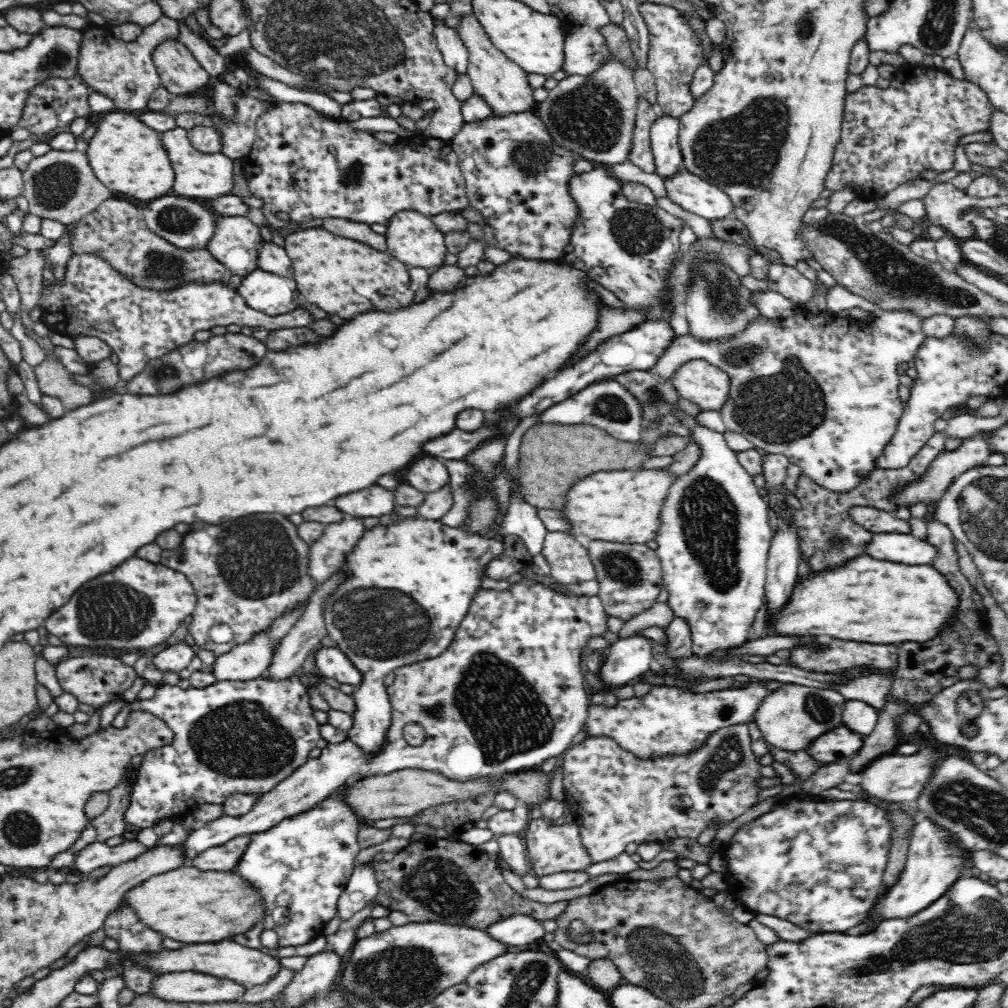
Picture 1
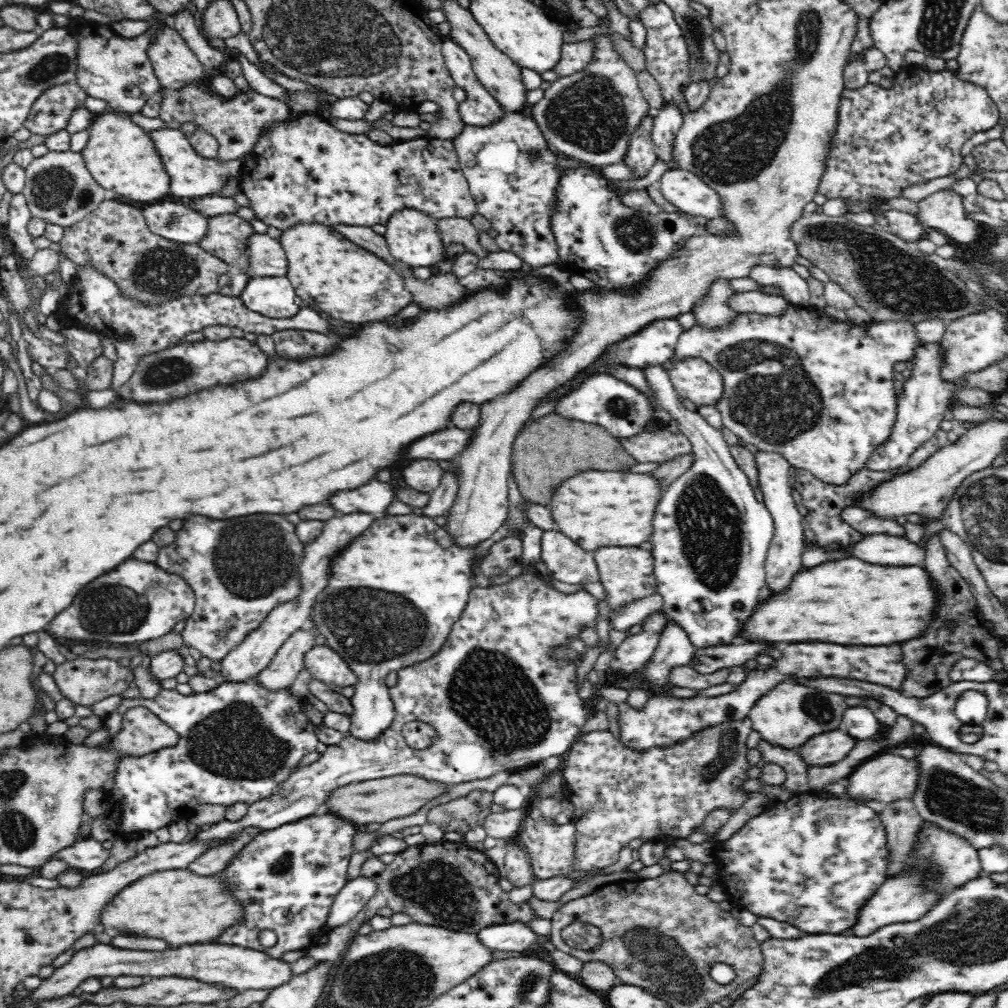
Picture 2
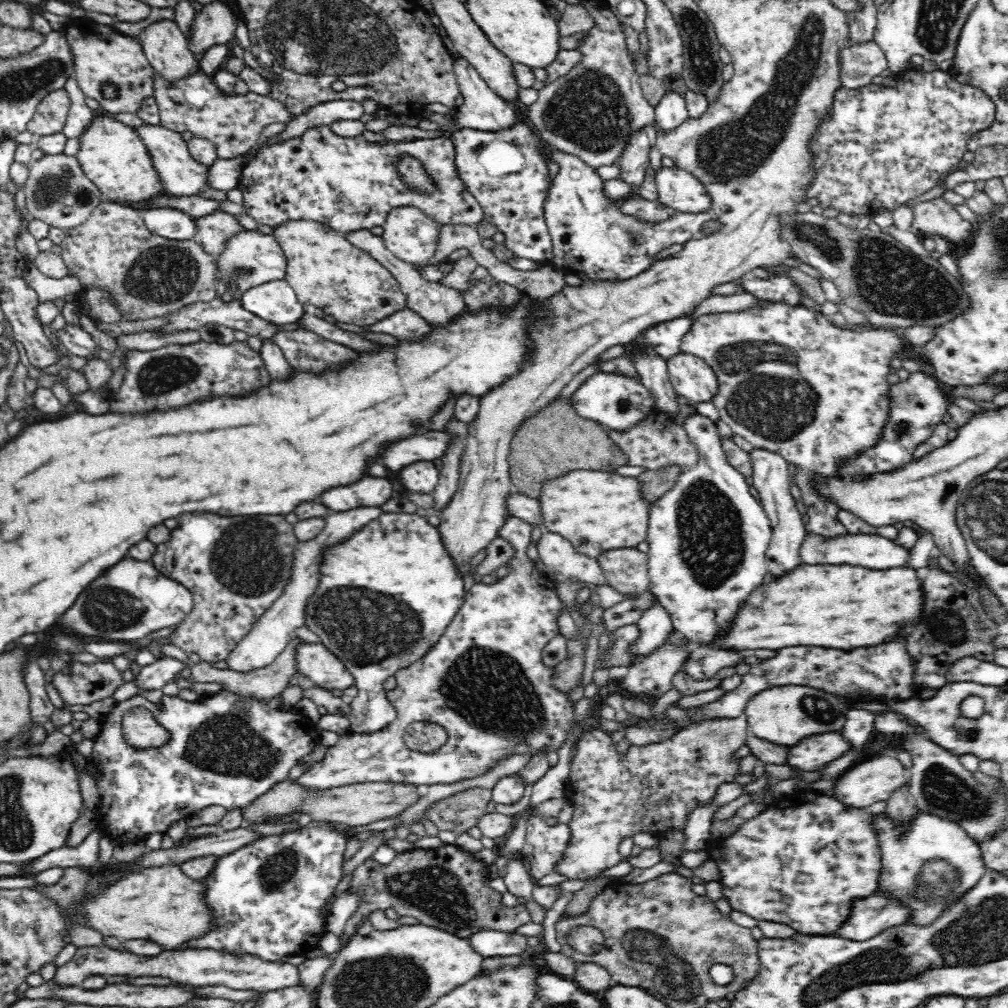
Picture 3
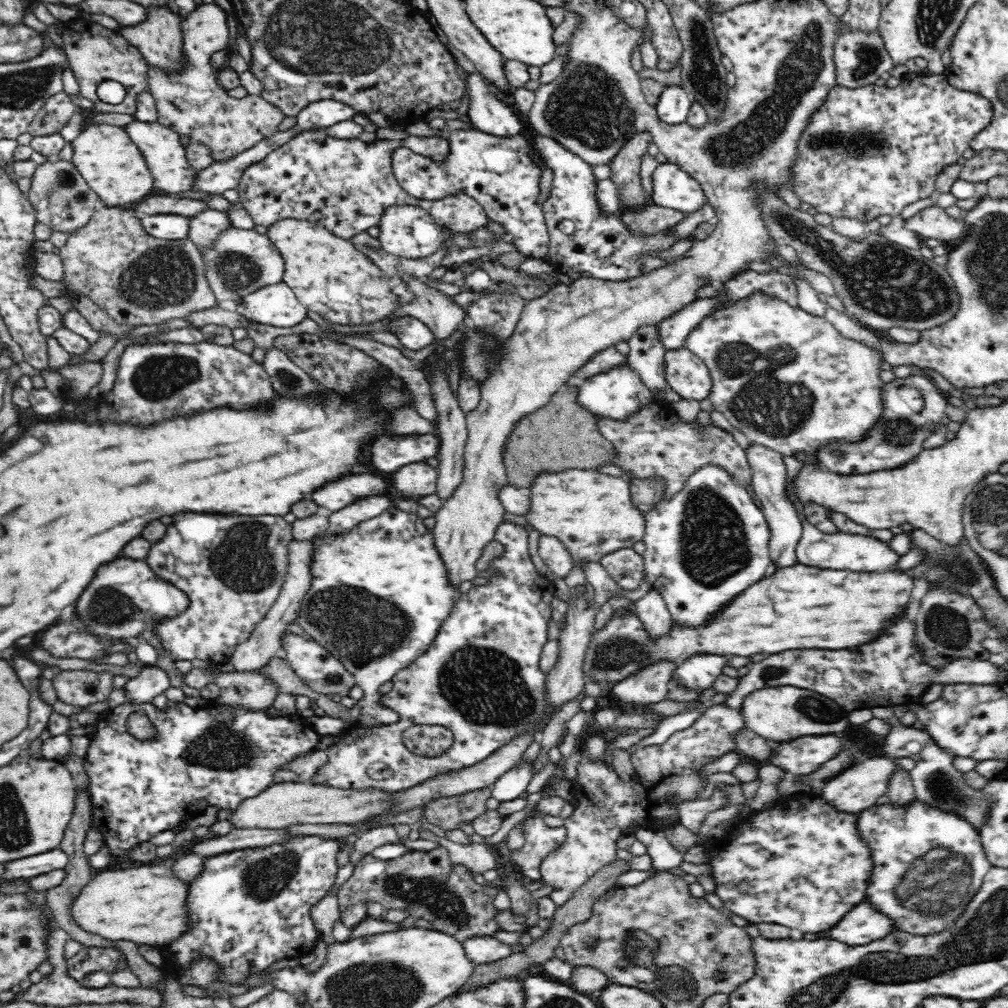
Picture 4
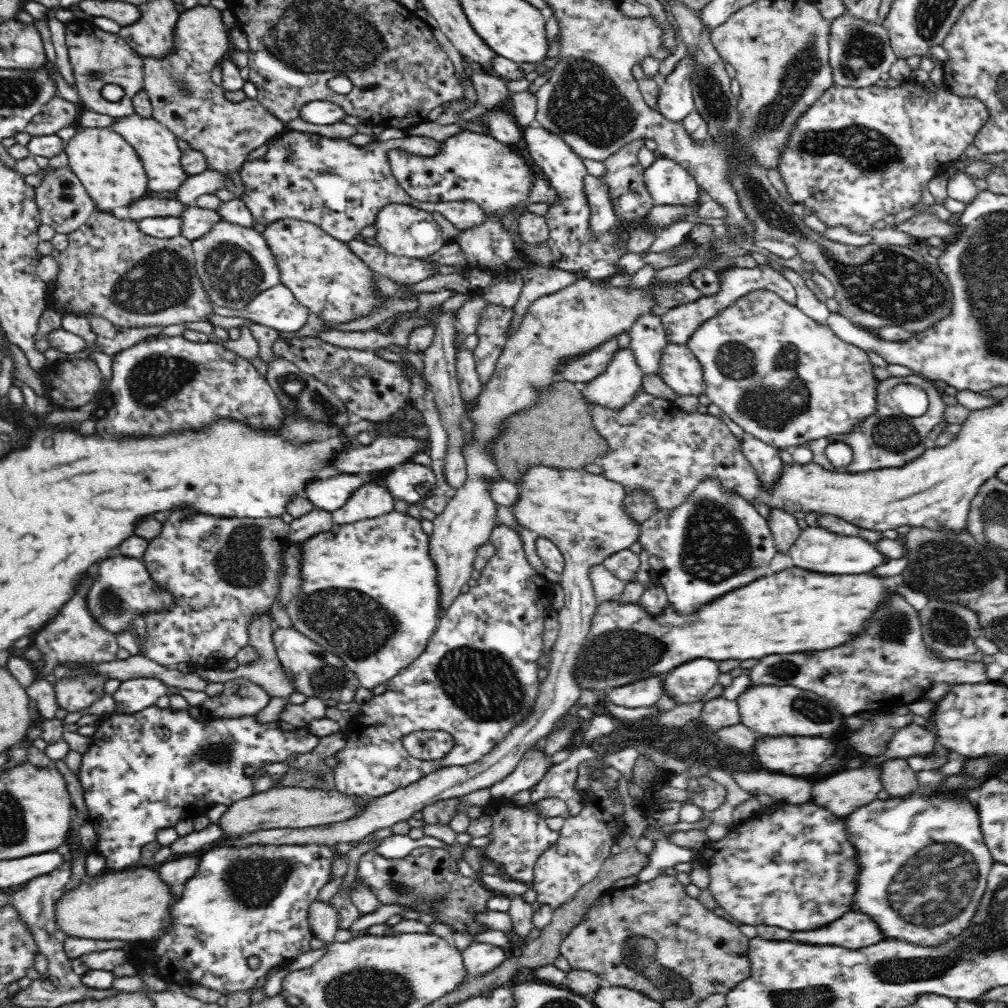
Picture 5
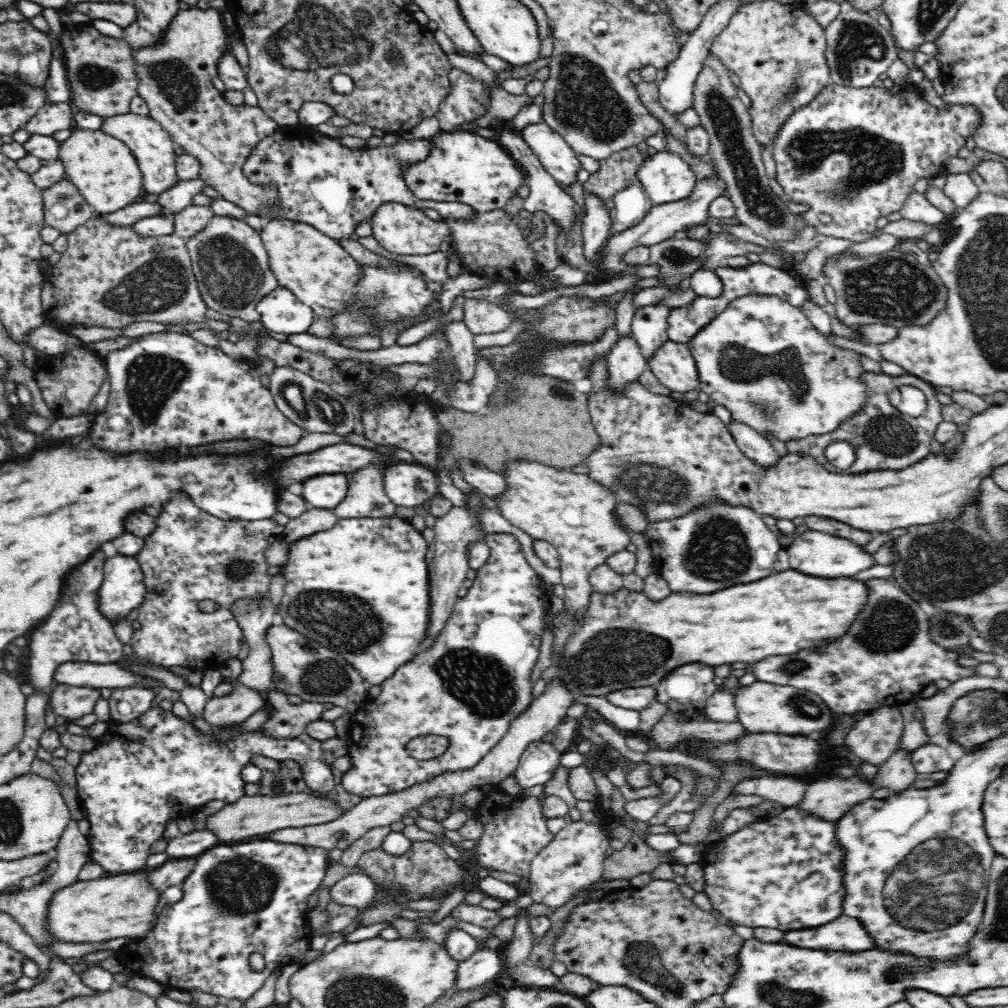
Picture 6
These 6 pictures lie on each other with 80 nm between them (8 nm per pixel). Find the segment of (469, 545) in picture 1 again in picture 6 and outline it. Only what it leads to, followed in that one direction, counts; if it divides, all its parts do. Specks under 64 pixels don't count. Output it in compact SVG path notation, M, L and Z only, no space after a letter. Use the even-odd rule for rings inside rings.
M360 517L360 518L339 518L334 528L330 530L320 530L318 534L312 534L308 538L300 538L290 544L287 563L276 569L286 580L283 586L284 593L280 602L276 605L276 619L294 630L300 631L309 639L319 642L322 646L341 654L358 672L362 675L367 685L380 684L390 678L400 666L412 661L412 656L420 652L420 642L426 636L428 630L428 566L426 553L429 545L422 536L422 533L412 527L412 522L405 521L400 517Z

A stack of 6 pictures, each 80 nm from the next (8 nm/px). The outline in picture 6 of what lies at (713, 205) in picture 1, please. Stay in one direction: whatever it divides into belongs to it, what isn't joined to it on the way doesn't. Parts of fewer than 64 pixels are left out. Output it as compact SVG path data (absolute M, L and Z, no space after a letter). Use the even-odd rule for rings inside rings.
M665 149L646 157L636 176L655 205L688 198L697 181L689 162Z

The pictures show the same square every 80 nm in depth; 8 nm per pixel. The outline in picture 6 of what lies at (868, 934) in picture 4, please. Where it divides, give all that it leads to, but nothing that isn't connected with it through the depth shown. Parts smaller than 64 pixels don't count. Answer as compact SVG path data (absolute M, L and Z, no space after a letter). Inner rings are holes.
M840 916L826 926L812 930L792 930L784 934L784 942L798 948L812 950L842 950L842 952L862 952L872 949L872 937L854 918Z

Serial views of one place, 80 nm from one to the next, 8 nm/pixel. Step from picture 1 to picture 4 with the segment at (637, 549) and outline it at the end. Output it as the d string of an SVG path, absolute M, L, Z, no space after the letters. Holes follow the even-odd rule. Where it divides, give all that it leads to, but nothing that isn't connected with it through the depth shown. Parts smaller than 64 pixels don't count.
M632 547L603 556L600 564L624 591L638 588L645 572L643 555L636 553Z

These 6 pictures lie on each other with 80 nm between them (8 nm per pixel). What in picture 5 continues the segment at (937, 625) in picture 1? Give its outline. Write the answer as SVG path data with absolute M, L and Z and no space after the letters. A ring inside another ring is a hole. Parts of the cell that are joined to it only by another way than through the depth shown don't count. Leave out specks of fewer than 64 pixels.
M793 567L756 579L756 582L740 590L732 590L732 594L716 598L716 602L700 606L696 614L680 614L672 610L672 606L666 606L662 612L658 612L660 616L650 616L651 612L644 610L639 600L624 602L617 597L604 602L598 600L594 618L590 622L590 632L580 646L572 671L580 690L591 690L600 696L600 692L606 688L664 676L676 666L696 658L710 658L716 662L732 658L752 660L764 658L768 654L836 648L862 630L864 620L870 618L870 614L882 604L884 596L890 592L898 592L898 584L888 586L886 578L876 578L876 575L820 574Z

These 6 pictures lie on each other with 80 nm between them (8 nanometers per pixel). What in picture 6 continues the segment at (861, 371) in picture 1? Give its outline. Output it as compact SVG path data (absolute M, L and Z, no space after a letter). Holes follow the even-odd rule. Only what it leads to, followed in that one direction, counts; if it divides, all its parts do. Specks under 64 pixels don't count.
M744 296L738 298L728 308L724 309L722 314L714 318L708 326L700 330L698 334L695 334L690 339L690 342L687 342L687 346L691 351L691 356L696 362L698 388L702 392L706 392L710 400L716 404L726 406L731 412L731 418L736 418L736 421L752 427L752 429L764 436L770 434L770 436L786 442L788 440L794 440L794 438L802 438L812 434L827 434L839 428L840 424L846 421L846 418L850 418L852 414L860 412L860 406L864 406L866 385L862 381L862 374L864 374L865 370L860 366L860 362L858 362L859 354L852 352L852 350L834 348L830 344L829 337L816 332L812 324L808 321L808 318L804 315L804 312L801 312L800 309L791 306L788 302L776 296Z

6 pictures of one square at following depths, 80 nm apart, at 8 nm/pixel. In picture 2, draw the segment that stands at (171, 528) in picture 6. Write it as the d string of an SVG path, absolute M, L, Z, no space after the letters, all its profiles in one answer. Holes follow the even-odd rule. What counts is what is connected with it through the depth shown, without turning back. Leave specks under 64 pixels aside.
M252 514L230 520L188 516L182 530L176 532L174 544L160 548L154 563L166 573L182 577L192 587L195 606L180 632L182 646L196 648L202 657L219 663L262 624L276 604L298 596L302 552L304 544L298 540L294 526L278 514Z

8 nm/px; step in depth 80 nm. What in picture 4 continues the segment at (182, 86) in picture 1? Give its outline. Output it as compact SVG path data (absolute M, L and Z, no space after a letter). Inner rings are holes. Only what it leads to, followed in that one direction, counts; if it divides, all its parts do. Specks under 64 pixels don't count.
M167 4L148 6L146 10L144 22L128 27L121 26L118 34L122 35L130 45L136 47L149 64L162 70L180 70L180 66L184 66L182 31L180 31L181 17L174 13Z

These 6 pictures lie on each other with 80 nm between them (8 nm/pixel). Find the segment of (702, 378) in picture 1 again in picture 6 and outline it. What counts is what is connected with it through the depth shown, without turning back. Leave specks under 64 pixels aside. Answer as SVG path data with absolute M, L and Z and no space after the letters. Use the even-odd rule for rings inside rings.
M664 341L647 364L656 378L671 391L690 392L699 386L696 362L687 343Z

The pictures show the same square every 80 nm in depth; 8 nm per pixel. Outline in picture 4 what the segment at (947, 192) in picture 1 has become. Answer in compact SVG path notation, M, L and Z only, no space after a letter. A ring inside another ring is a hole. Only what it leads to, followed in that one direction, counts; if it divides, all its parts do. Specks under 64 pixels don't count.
M938 205L923 208L916 216L904 223L904 228L916 233L921 238L937 238L945 243L956 238L963 238L967 232L967 224L954 219Z

